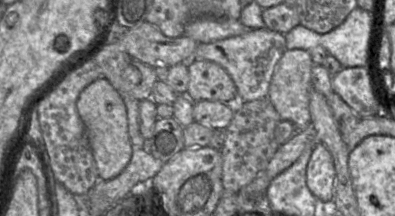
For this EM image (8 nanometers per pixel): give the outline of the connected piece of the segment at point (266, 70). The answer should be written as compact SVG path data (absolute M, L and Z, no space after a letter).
M265 27L249 30L240 36L198 43L192 59L204 59L222 66L237 87L238 101L248 102L267 98L274 68L286 51L284 35Z

